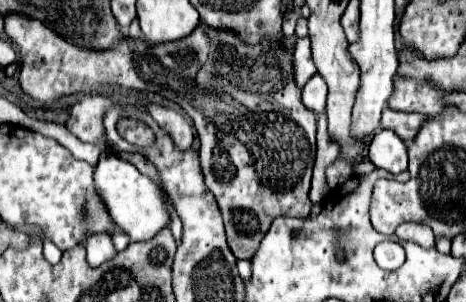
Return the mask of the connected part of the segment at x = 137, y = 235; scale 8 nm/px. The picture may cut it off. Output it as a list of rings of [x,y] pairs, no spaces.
[[[104,152],[96,164],[94,172],[96,192],[104,200],[114,224],[130,236],[130,240],[150,240],[170,222],[170,210],[164,200],[162,188],[154,184],[146,174],[142,174],[130,162],[118,158],[112,152]]]

